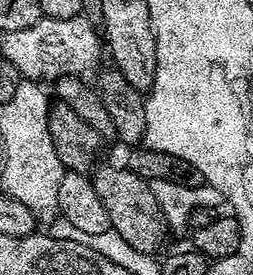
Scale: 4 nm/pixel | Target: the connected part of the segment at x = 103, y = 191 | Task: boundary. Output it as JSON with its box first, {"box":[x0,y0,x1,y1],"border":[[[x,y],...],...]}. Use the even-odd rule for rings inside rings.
{"box":[92,165,168,255],"border":[[[98,165],[93,168],[92,178],[104,209],[108,209],[113,234],[124,237],[124,241],[128,241],[128,245],[132,245],[132,249],[140,253],[145,255],[158,253],[158,250],[166,243],[168,228],[160,201],[156,201],[156,193],[152,193],[150,184],[136,173],[132,173],[129,167],[125,165],[102,166]]]}

